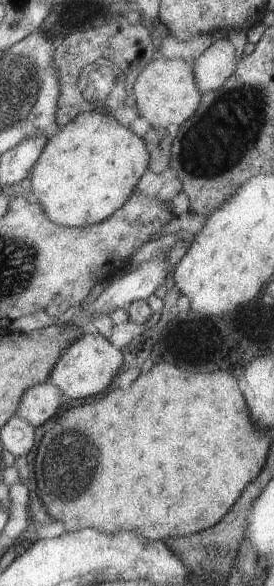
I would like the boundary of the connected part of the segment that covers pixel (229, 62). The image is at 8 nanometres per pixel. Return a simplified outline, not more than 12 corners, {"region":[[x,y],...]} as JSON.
{"region":[[226,35],[214,40],[192,62],[203,94],[232,75],[234,47]]}

